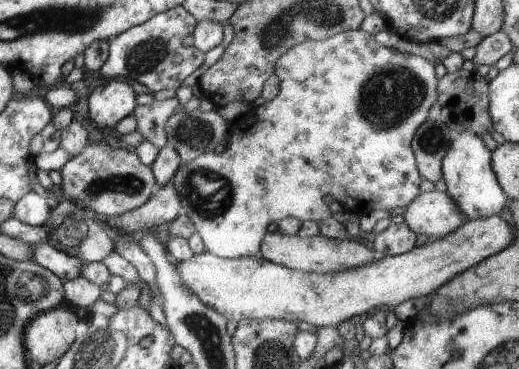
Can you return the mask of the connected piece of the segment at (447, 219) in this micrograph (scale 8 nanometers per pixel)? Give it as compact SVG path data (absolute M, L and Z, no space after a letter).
M437 190L420 192L403 213L405 224L416 235L441 238L452 233L465 221L457 203L447 192Z

